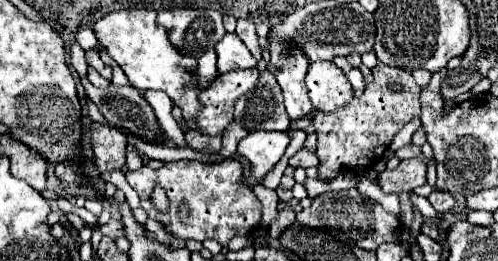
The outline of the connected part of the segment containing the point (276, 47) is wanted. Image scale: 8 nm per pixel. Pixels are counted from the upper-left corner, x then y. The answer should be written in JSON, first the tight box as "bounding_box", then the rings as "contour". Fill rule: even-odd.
{"bounding_box":[267,39,313,119],"contour":[[[271,39],[269,45],[271,45],[271,63],[267,69],[277,77],[283,89],[287,115],[291,119],[301,119],[313,111],[311,101],[307,97],[307,87],[303,83],[309,63],[303,51],[295,45],[275,43]]]}

